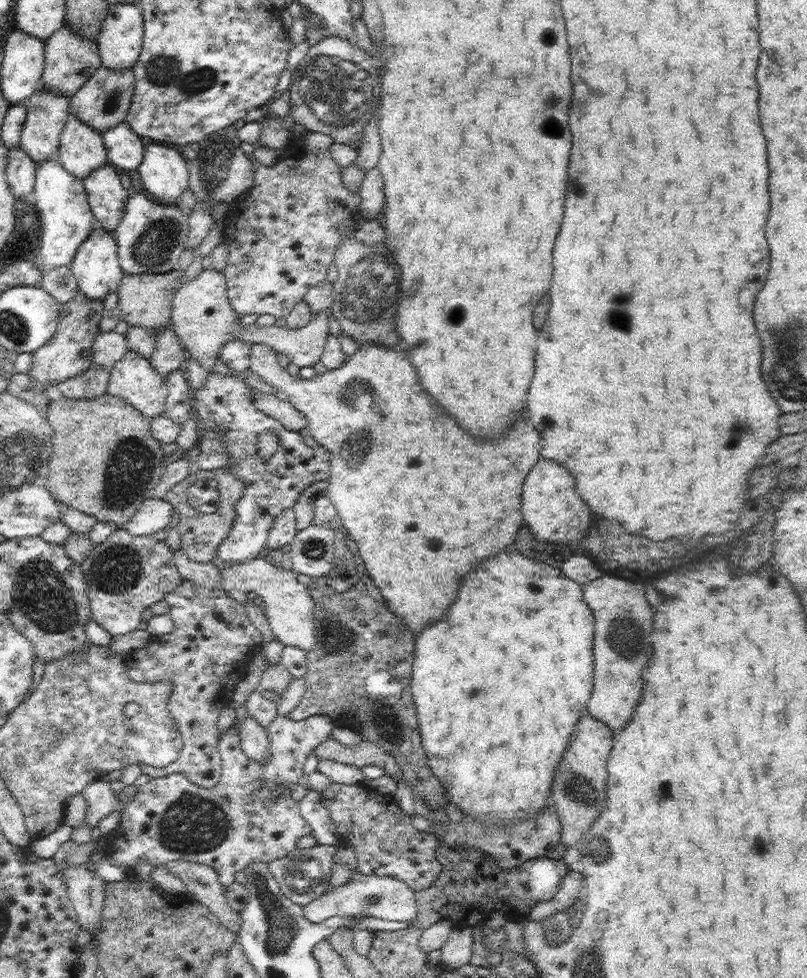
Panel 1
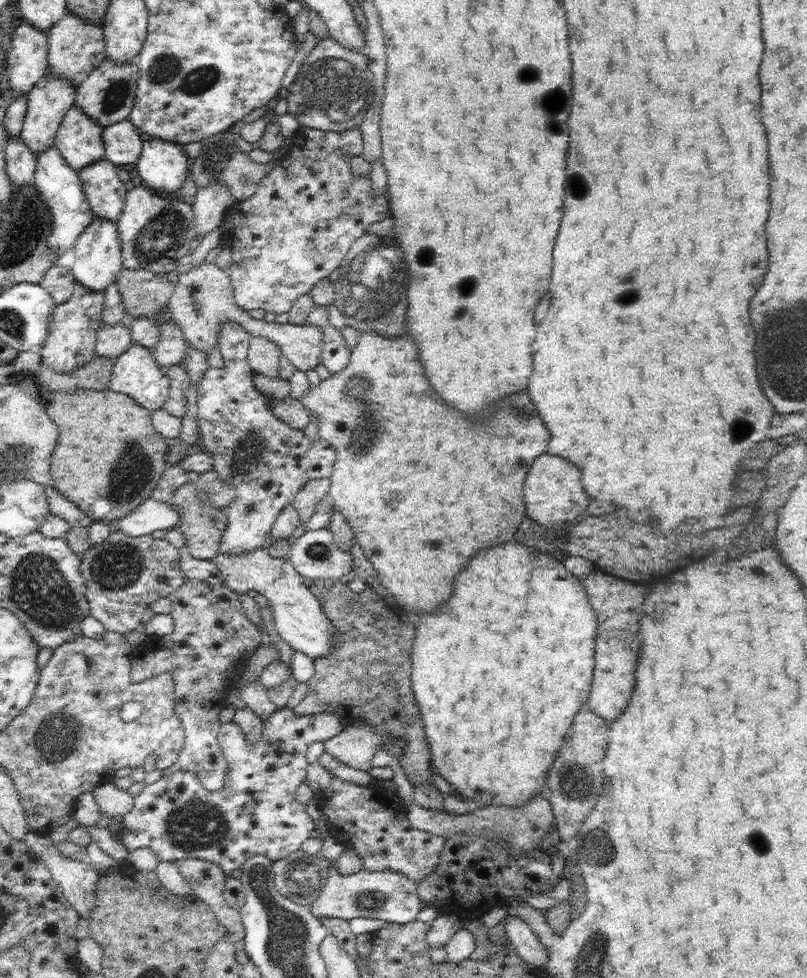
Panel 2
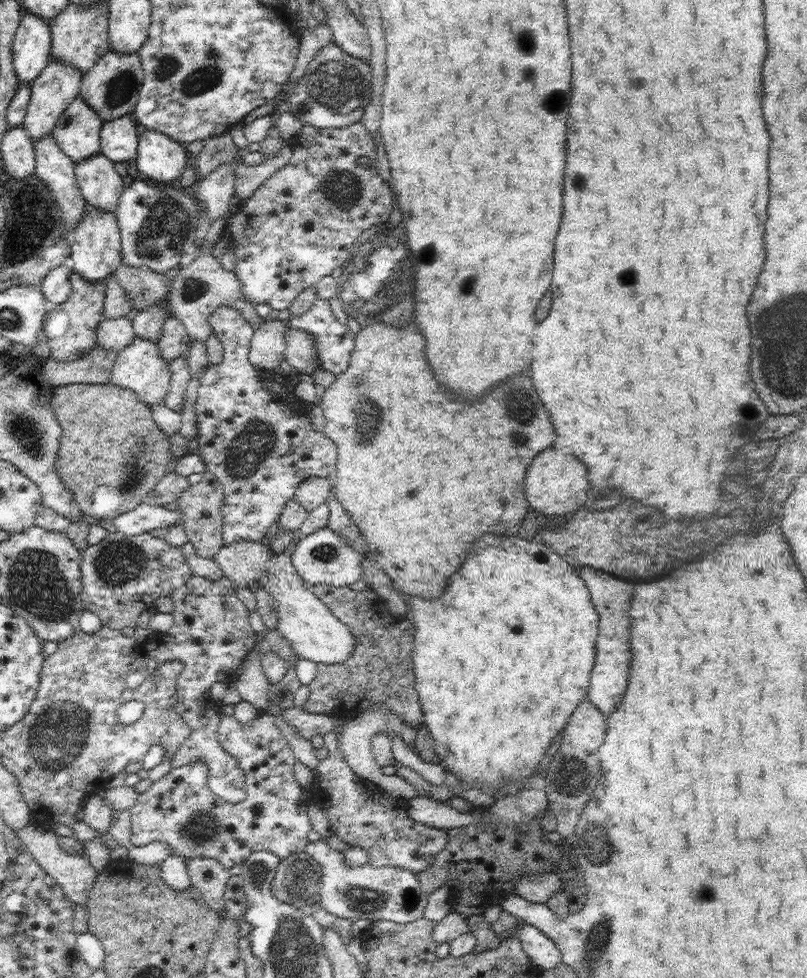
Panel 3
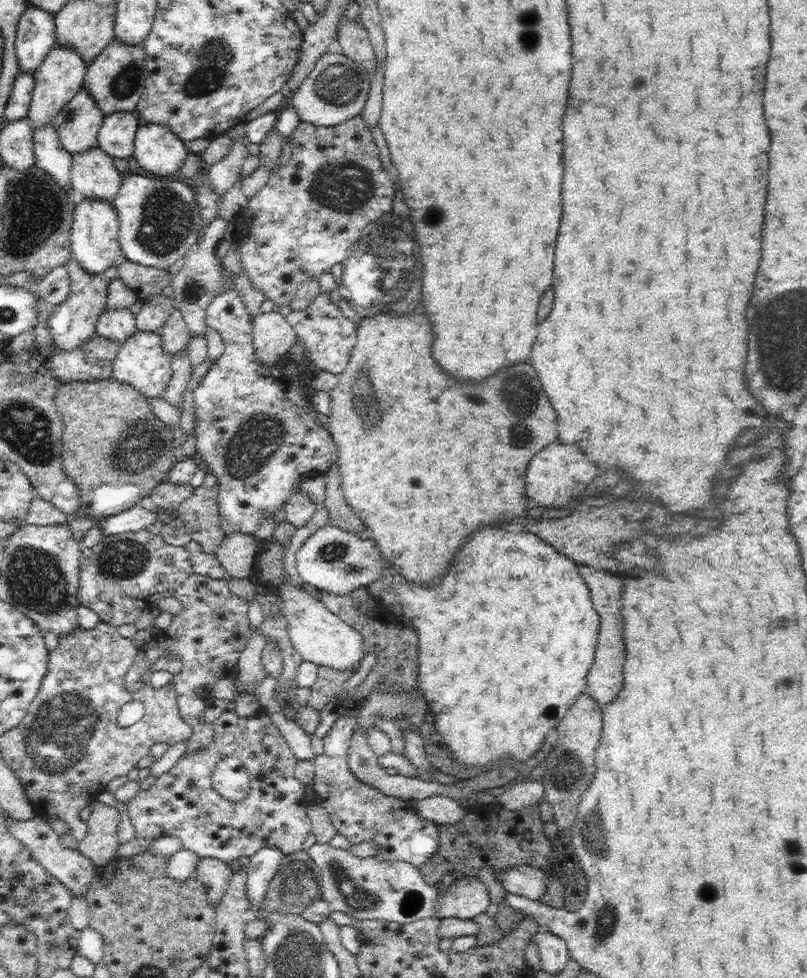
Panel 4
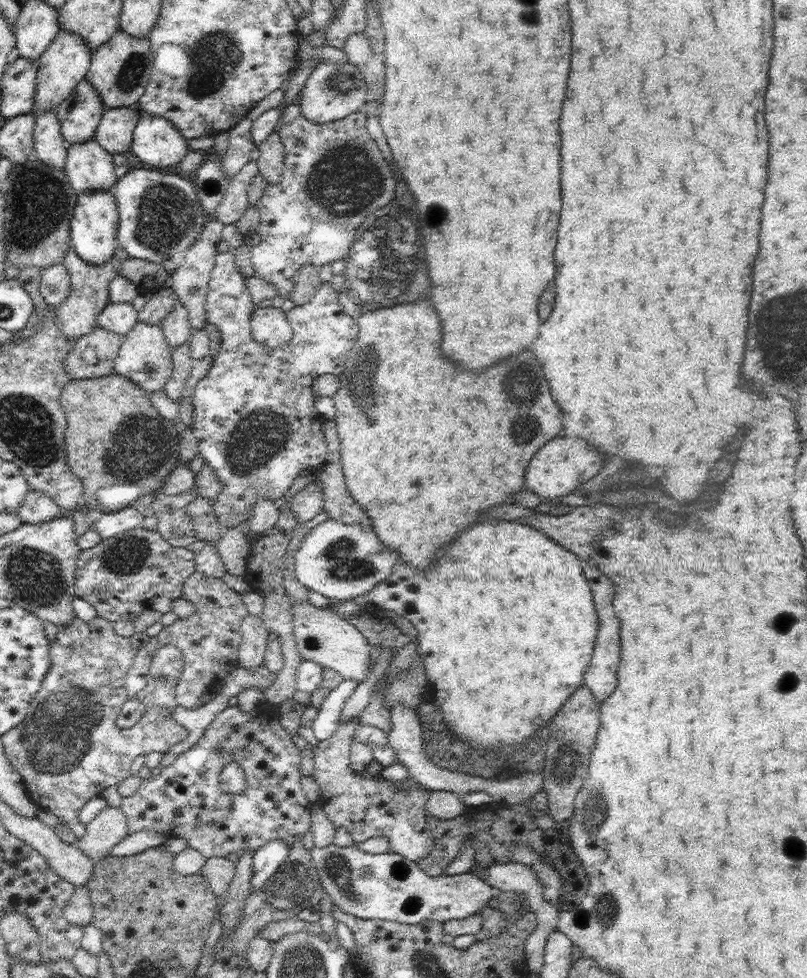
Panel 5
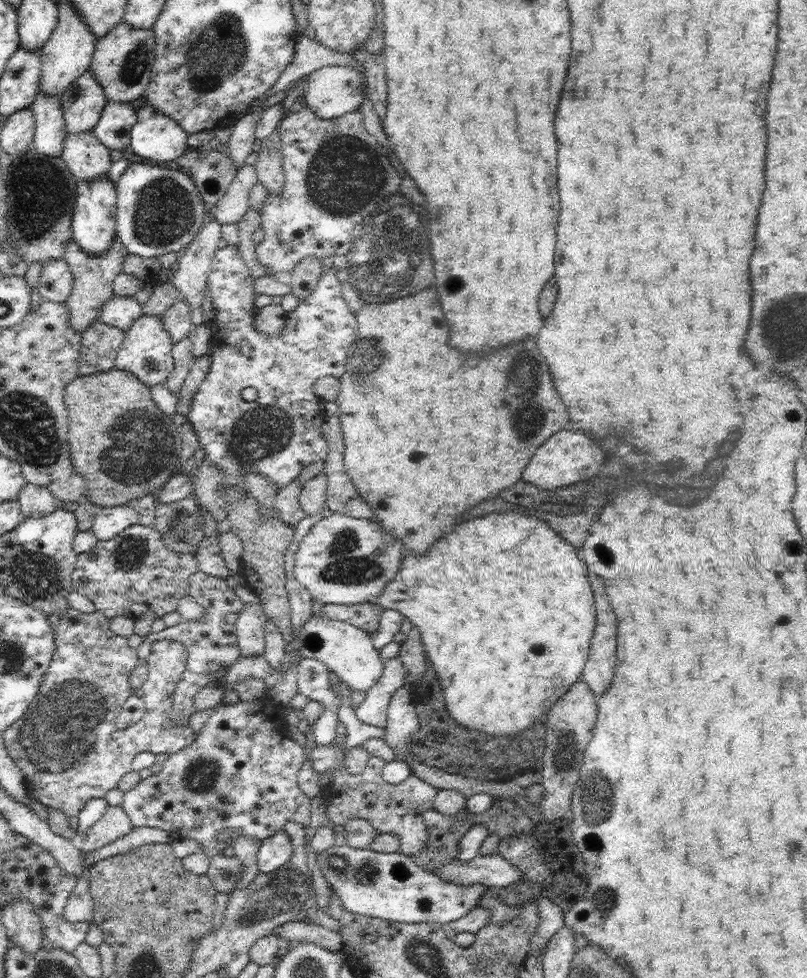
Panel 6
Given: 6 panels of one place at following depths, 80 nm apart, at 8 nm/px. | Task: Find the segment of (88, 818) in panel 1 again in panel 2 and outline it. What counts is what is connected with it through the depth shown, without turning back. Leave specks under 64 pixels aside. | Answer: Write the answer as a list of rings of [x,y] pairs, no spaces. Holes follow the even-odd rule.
[[[113,782],[97,786],[92,791],[104,822],[116,815],[123,817],[133,807],[134,797],[127,790],[120,790]]]

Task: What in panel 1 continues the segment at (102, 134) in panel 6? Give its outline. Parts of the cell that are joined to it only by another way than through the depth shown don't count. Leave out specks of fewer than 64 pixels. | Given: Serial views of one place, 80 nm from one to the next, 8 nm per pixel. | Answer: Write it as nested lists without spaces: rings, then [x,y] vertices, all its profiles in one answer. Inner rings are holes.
[[[123,122],[110,128],[103,134],[103,143],[107,150],[107,160],[121,172],[138,169],[142,163],[145,139],[138,136]]]

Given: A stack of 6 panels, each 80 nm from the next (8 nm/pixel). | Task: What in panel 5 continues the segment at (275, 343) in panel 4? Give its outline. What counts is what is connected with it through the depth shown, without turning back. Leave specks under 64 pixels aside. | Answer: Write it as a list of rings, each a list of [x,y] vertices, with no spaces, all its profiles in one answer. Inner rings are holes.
[[[255,307],[251,314],[251,331],[255,341],[269,348],[286,346],[293,337],[293,328],[286,315],[280,307]]]

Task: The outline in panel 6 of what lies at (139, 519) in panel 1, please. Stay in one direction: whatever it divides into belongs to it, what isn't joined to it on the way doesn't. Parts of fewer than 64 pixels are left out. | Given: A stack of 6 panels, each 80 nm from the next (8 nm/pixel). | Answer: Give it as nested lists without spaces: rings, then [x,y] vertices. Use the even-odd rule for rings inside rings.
[[[131,503],[116,507],[102,507],[98,508],[90,530],[98,541],[105,541],[136,523],[139,523],[138,514],[131,507]]]

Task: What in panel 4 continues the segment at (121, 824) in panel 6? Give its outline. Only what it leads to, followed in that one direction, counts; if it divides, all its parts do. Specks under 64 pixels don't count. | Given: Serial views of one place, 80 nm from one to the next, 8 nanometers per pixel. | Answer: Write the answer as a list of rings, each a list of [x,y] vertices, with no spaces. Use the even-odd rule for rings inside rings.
[[[97,798],[91,806],[86,822],[88,834],[79,842],[77,851],[98,868],[108,865],[117,855],[120,812]]]

